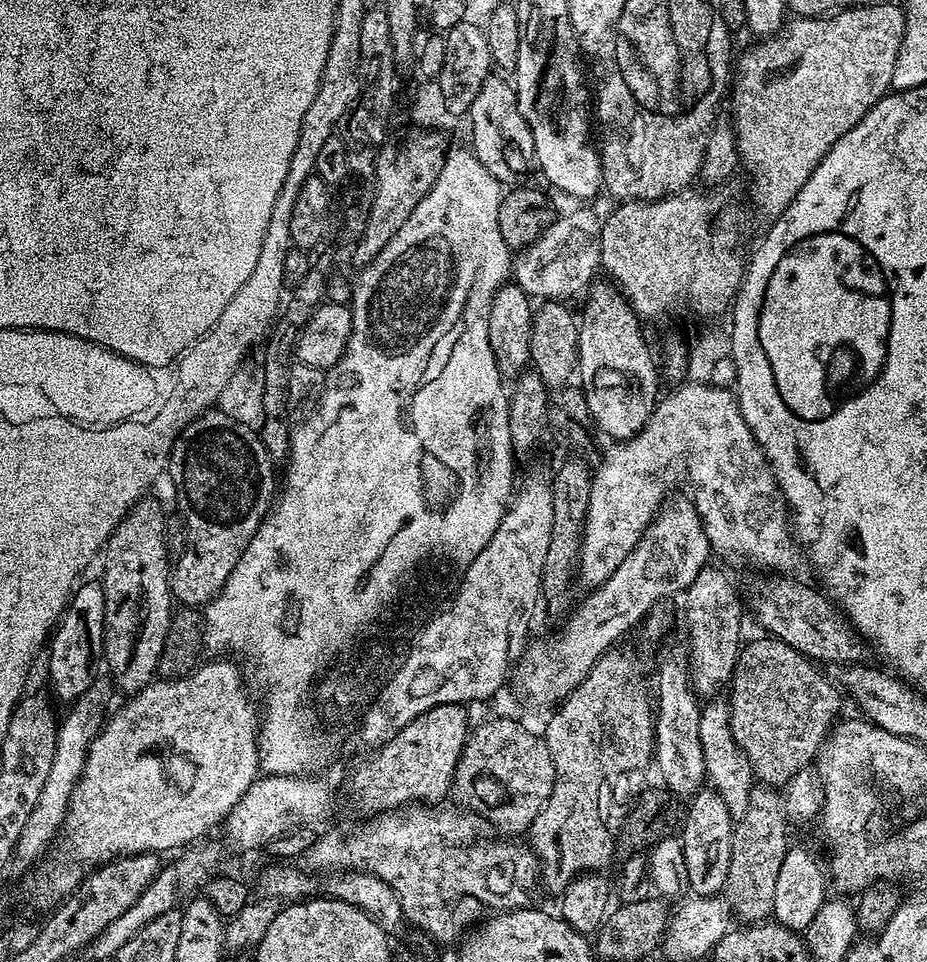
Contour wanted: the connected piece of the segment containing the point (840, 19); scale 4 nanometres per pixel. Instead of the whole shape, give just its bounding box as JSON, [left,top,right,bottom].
[730,2,904,218]

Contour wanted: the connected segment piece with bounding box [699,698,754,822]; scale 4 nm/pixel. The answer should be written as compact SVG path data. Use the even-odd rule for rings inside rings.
M712 698L700 709L699 741L702 742L702 758L705 760L705 774L710 788L721 796L726 804L733 822L746 814L746 806L750 799L750 790L754 783L752 766L746 754L731 733L731 710L729 701Z

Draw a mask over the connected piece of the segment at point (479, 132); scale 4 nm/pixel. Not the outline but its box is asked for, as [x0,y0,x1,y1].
[466,74,536,186]

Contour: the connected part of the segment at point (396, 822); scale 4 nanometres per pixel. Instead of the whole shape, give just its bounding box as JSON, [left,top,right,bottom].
[302,806,540,944]

